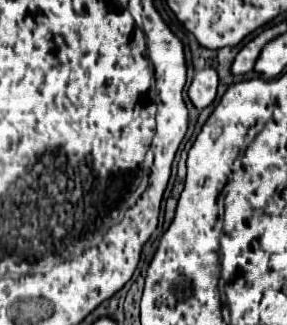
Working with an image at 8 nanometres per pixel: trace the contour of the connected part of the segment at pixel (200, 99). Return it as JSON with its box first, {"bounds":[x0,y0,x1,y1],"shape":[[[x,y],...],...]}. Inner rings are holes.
{"bounds":[188,67,218,109],"shape":[[[206,67],[198,71],[188,87],[188,97],[196,109],[208,107],[214,97],[216,97],[216,87],[218,87],[218,75],[212,67]]]}

